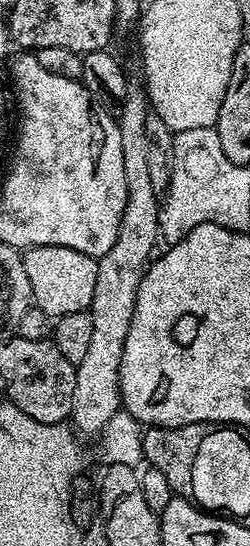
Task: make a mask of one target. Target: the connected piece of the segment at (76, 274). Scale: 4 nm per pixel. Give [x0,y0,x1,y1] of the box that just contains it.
[22,246,98,318]

